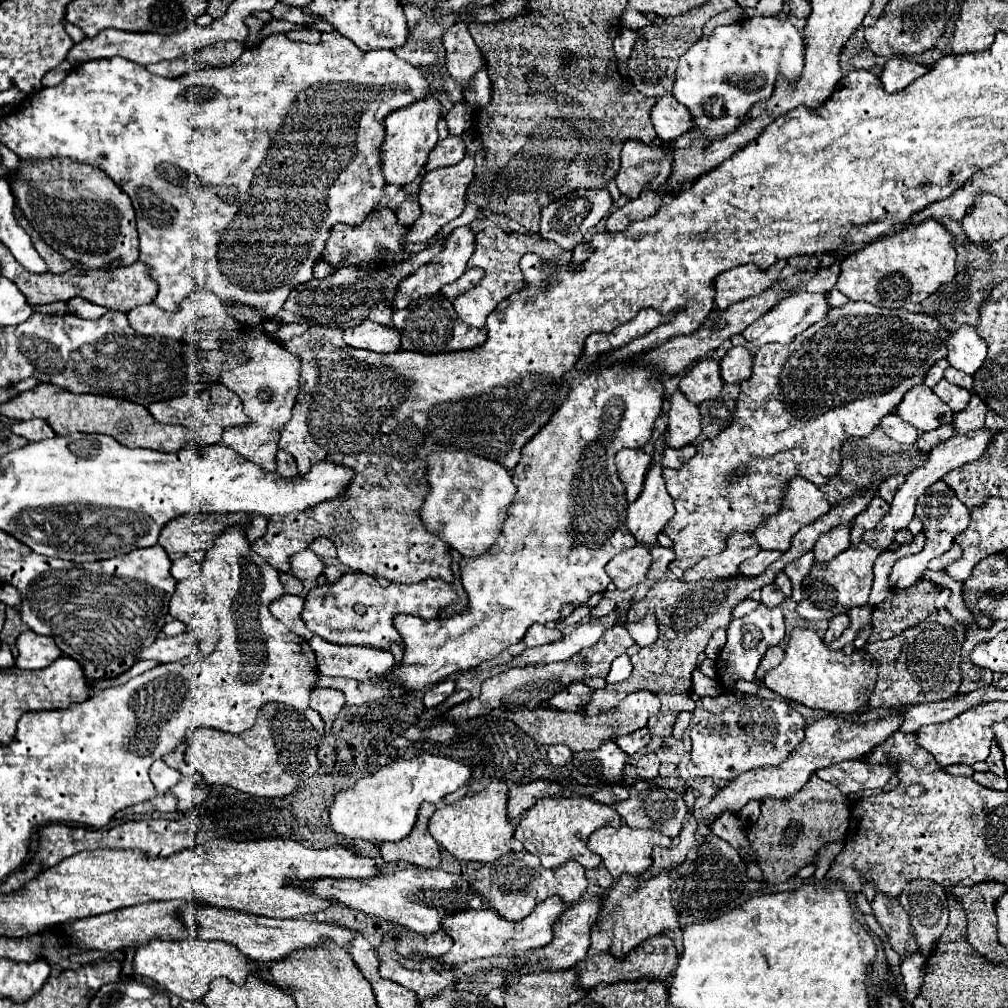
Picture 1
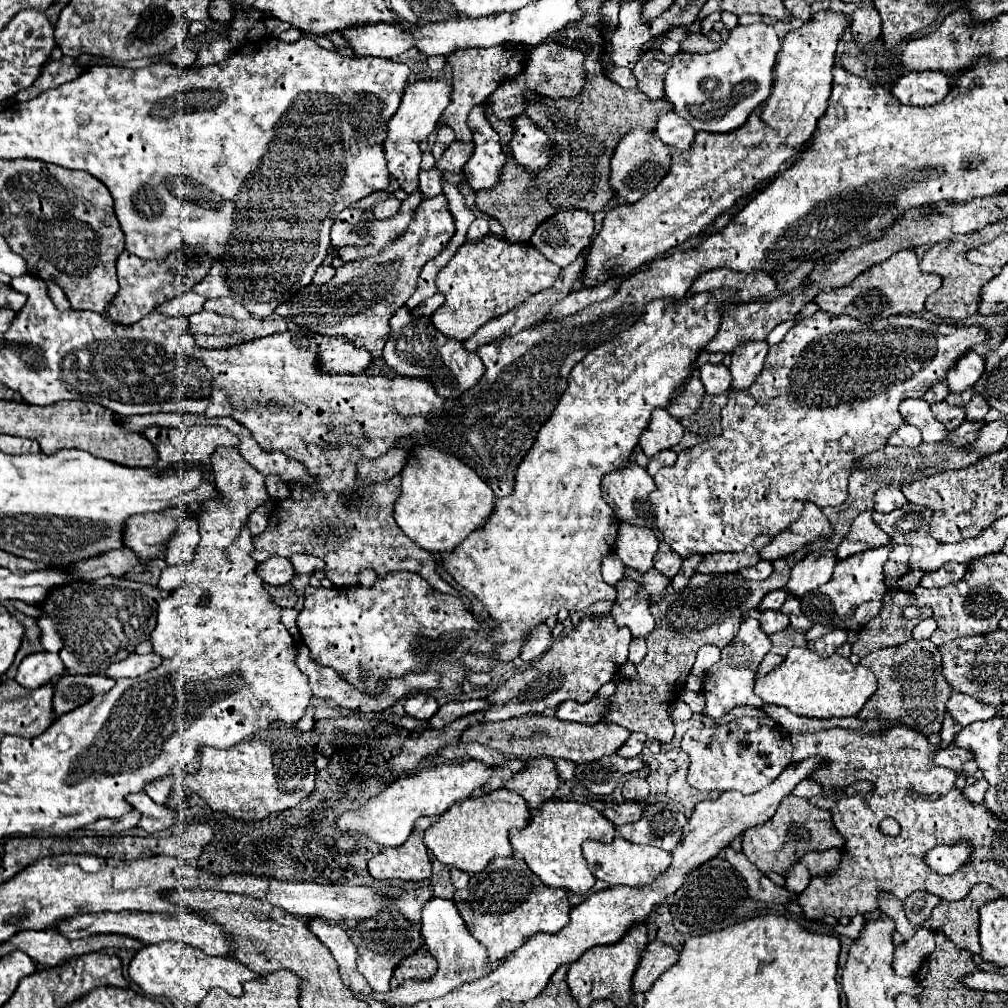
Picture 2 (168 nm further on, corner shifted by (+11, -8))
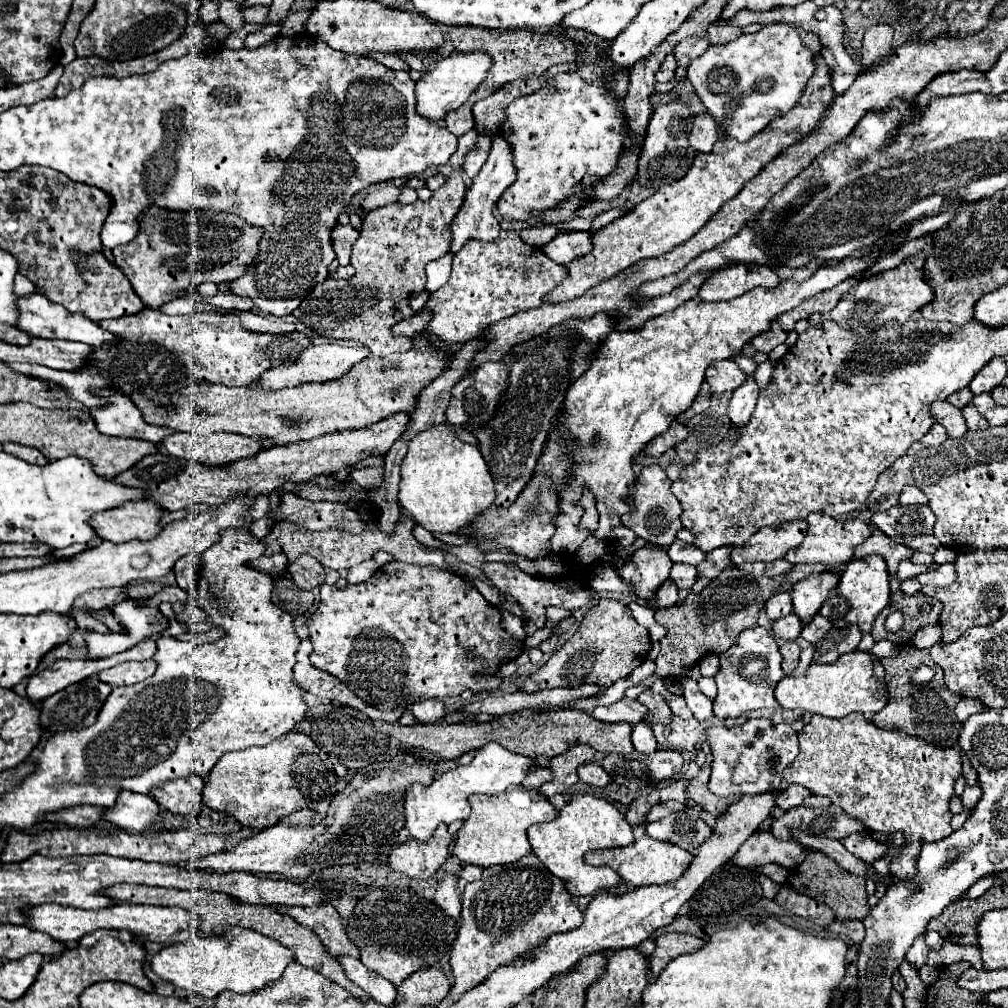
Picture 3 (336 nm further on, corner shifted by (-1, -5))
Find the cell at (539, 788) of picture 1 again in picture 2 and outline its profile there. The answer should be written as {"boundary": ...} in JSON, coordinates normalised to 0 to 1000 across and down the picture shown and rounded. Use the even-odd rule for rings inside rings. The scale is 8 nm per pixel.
{"boundary":[[[526,751],[518,765],[502,775],[502,783],[518,789],[526,803],[546,795],[554,783],[552,755],[548,751]]]}

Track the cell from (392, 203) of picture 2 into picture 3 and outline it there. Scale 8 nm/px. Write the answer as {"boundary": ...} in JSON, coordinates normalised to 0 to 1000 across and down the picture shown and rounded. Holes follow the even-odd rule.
{"boundary":[[[381,185],[375,188],[369,188],[363,192],[363,196],[359,198],[359,206],[361,208],[373,208],[379,206],[383,202],[391,202],[397,196],[397,187],[393,185]]]}

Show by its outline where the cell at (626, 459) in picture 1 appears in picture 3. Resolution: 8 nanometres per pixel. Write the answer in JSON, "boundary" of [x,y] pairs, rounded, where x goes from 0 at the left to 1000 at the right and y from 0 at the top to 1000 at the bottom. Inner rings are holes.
{"boundary":[[[641,462],[637,464],[635,472],[631,474],[631,478],[625,482],[625,508],[617,512],[617,520],[625,526],[629,526],[629,530],[633,534],[639,534],[647,540],[655,540],[655,542],[665,542],[671,536],[671,528],[677,524],[675,520],[675,498],[669,494],[669,490],[665,488],[665,476],[661,472],[661,468],[653,462]]]}

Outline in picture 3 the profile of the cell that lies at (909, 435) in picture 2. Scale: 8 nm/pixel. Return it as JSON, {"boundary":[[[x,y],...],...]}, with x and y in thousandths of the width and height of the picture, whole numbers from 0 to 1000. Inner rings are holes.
{"boundary":[[[927,421],[927,423],[917,431],[917,435],[913,437],[913,440],[915,440],[915,442],[931,442],[931,440],[935,440],[938,435],[940,435],[940,433],[938,433],[938,427],[937,427],[933,421]]]}

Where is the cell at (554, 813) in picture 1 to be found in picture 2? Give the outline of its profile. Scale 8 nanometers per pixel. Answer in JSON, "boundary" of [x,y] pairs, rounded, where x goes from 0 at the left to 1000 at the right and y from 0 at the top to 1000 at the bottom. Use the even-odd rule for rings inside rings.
{"boundary":[[[542,795],[538,799],[538,805],[530,809],[520,822],[508,822],[506,834],[510,844],[522,854],[522,858],[538,872],[540,878],[556,880],[567,886],[581,886],[591,876],[591,870],[581,862],[581,854],[577,850],[575,838],[581,832],[607,836],[611,826],[611,818],[603,814],[593,803],[571,797],[571,795]]]}

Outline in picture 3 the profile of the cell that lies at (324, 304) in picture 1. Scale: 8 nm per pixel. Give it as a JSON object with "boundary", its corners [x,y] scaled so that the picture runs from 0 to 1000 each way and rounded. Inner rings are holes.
{"boundary":[[[448,171],[425,200],[387,202],[363,212],[357,236],[349,246],[349,264],[353,272],[347,278],[321,278],[290,310],[308,327],[323,335],[353,337],[367,345],[371,353],[385,353],[409,345],[401,333],[389,333],[389,323],[409,313],[407,294],[423,286],[421,264],[446,250],[448,220],[462,194],[462,183],[456,171]]]}

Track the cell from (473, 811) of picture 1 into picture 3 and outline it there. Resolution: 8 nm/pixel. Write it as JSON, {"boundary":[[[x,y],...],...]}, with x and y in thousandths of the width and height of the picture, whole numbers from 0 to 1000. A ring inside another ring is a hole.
{"boundary":[[[510,780],[508,784],[496,790],[480,790],[470,788],[466,792],[468,810],[458,817],[450,833],[450,847],[460,857],[470,857],[476,861],[484,861],[490,857],[506,857],[516,853],[526,845],[526,835],[522,829],[522,821],[528,817],[546,815],[552,808],[548,798],[538,792],[534,784],[522,784]]]}

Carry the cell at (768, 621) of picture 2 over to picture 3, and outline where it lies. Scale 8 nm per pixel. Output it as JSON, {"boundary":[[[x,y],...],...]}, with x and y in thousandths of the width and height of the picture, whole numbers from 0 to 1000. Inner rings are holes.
{"boundary":[[[784,609],[784,611],[778,611],[778,613],[772,613],[766,621],[766,627],[770,633],[780,633],[780,635],[788,635],[796,625],[796,617],[790,609]]]}

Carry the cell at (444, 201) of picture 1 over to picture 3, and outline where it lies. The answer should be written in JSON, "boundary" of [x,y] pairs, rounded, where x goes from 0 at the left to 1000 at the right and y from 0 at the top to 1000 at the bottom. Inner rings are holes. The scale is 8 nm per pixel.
{"boundary":[[[331,224],[329,228],[329,242],[333,248],[333,256],[337,260],[337,264],[347,262],[347,252],[349,252],[349,244],[353,240],[353,236],[357,234],[357,228],[351,224]]]}

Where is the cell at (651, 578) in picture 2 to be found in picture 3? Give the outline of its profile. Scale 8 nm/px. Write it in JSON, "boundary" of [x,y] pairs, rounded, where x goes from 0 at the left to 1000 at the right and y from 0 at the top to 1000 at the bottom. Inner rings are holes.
{"boundary":[[[667,560],[667,567],[665,567],[665,575],[675,583],[675,585],[681,585],[688,579],[692,567],[690,567],[690,562],[687,560]]]}

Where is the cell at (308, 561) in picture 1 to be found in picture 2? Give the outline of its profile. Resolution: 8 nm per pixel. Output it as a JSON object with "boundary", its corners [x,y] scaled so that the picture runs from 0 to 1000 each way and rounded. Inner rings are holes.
{"boundary":[[[268,553],[260,559],[256,559],[254,568],[268,580],[284,580],[292,572],[292,563],[282,553]]]}

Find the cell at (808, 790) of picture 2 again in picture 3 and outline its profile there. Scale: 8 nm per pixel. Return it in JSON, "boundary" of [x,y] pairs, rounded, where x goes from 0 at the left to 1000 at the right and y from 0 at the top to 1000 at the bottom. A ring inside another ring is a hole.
{"boundary":[[[782,778],[782,780],[778,780],[778,784],[772,788],[770,800],[772,800],[774,804],[782,804],[782,802],[794,800],[802,790],[804,790],[804,784],[802,784],[802,782],[796,782],[796,780],[792,780],[792,778]]]}

